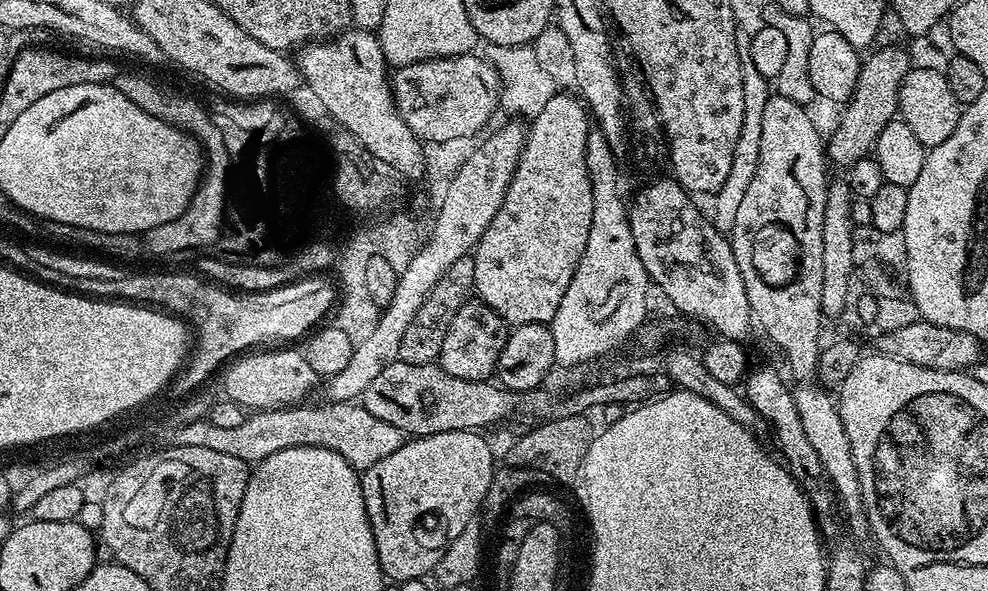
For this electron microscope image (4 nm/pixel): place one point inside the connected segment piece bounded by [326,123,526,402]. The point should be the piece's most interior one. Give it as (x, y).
(468, 207)

